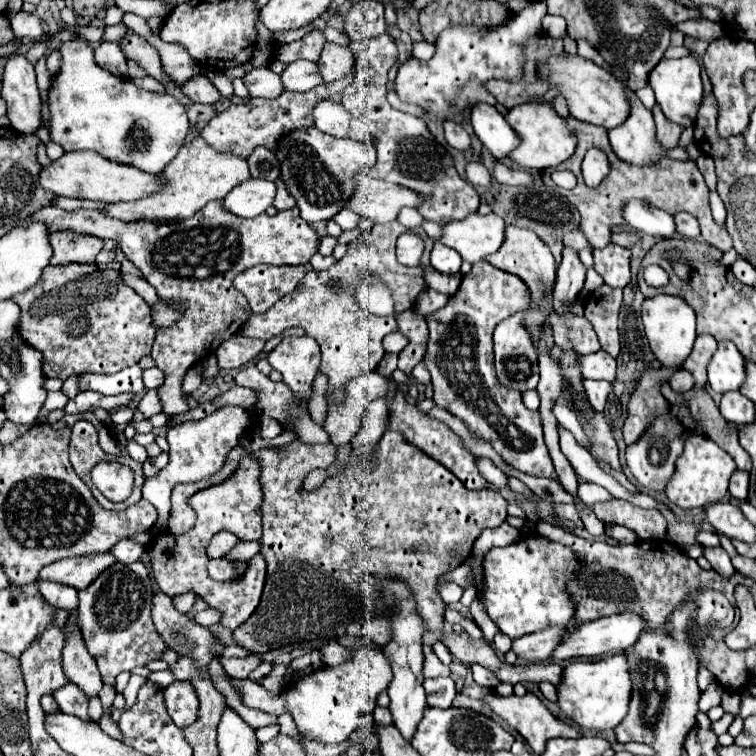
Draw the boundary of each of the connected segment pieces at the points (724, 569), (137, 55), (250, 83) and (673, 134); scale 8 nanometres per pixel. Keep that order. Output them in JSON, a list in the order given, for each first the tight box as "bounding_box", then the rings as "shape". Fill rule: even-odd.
[{"bounding_box":[704,547,736,577],"shape":[[[722,547],[704,549],[704,555],[706,555],[706,559],[710,561],[710,565],[712,565],[712,569],[714,569],[716,573],[720,573],[720,575],[724,575],[724,577],[730,577],[730,575],[736,573],[736,569],[734,569],[732,563],[730,563],[728,553],[726,553]]]},{"bounding_box":[118,29,168,83],"shape":[[[128,29],[118,45],[120,45],[122,53],[126,55],[126,59],[136,61],[156,81],[168,83],[168,79],[164,79],[164,75],[160,75],[160,59],[156,59],[156,49],[148,41],[144,41],[140,35],[136,35],[132,29]]]},{"bounding_box":[244,67,284,99],"shape":[[[254,67],[246,73],[244,83],[250,91],[250,97],[276,99],[284,91],[280,75],[276,75],[270,67]]]},{"bounding_box":[652,105,682,149],"shape":[[[658,105],[652,109],[652,115],[654,115],[654,121],[656,121],[656,129],[658,129],[660,143],[664,145],[665,149],[676,148],[678,145],[678,137],[680,137],[678,131],[682,131],[682,127],[678,127],[676,123],[670,123],[664,117],[664,113],[660,111]]]}]

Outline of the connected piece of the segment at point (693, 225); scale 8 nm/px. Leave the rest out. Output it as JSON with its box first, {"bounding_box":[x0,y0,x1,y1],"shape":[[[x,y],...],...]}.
{"bounding_box":[674,213,700,239],"shape":[[[690,213],[674,215],[674,223],[676,223],[676,231],[678,231],[684,239],[698,239],[698,237],[700,237],[698,221],[696,221],[696,217],[692,217]]]}

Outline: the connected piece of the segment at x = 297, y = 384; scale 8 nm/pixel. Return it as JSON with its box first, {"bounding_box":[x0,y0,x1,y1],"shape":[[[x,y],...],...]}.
{"bounding_box":[267,335,321,401],"shape":[[[310,335],[284,337],[267,359],[273,369],[282,373],[283,382],[292,389],[296,399],[310,401],[312,381],[321,362],[316,339]]]}

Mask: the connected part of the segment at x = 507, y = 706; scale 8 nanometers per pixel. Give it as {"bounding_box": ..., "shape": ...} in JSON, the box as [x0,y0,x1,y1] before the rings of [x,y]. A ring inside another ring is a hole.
{"bounding_box":[484,691,582,755],"shape":[[[528,691],[524,697],[518,697],[518,695],[500,697],[500,695],[492,693],[492,695],[484,697],[484,703],[488,703],[496,715],[500,715],[512,729],[516,729],[516,731],[526,739],[526,743],[532,747],[532,751],[538,753],[538,755],[544,753],[546,741],[552,739],[552,737],[580,737],[580,735],[582,735],[580,727],[574,727],[574,725],[568,725],[568,723],[556,719],[556,717],[546,709],[546,705],[544,705],[534,693],[530,693],[530,691]]]}

